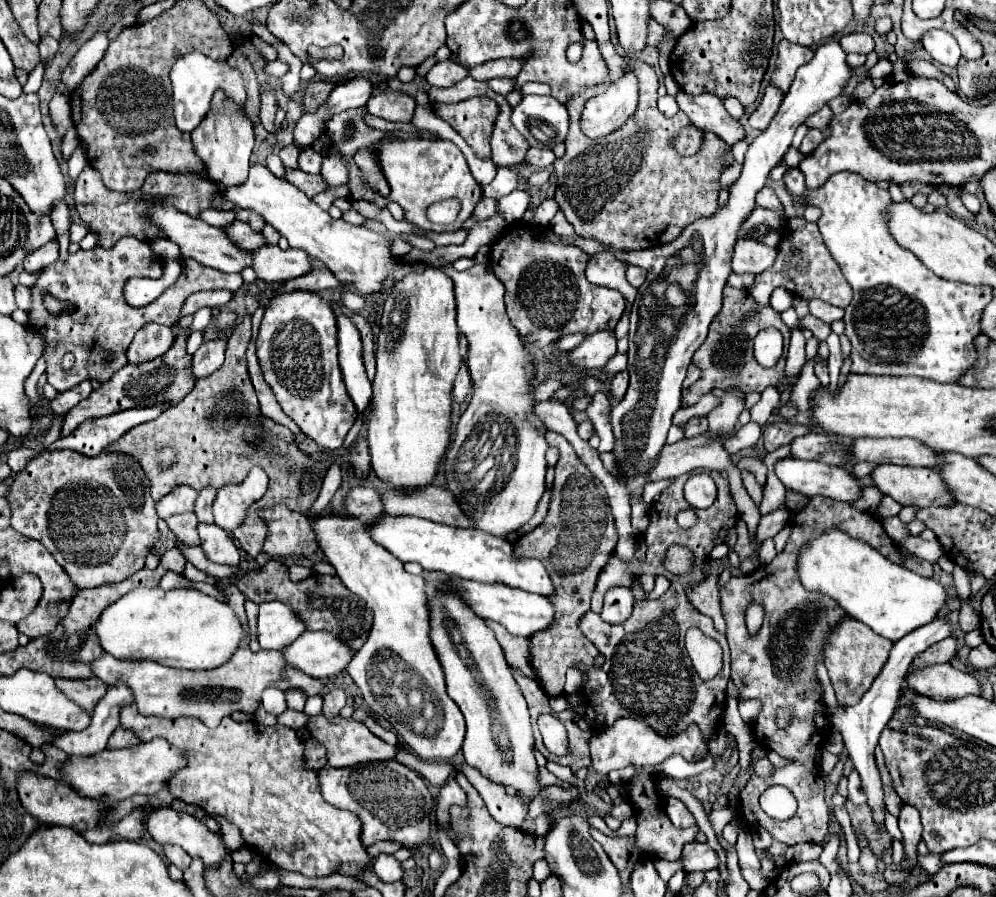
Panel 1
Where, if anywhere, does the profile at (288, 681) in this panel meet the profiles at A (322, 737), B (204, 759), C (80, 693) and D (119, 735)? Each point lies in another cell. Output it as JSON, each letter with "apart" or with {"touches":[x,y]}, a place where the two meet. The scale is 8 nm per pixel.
{"A":"apart","B":{"touches":[179,717]},"C":{"touches":[100,680]},"D":"apart"}

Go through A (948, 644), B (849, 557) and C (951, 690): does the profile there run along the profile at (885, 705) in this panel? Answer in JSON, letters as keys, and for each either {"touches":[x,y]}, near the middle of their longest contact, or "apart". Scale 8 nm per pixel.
{"A":{"touches":[926,650]},"B":{"touches":[914,630]},"C":{"touches":[904,678]}}

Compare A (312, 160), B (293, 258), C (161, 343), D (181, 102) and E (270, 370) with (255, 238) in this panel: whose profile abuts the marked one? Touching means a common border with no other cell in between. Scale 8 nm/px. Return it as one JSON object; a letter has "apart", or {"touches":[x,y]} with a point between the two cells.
{"A":"apart","B":{"touches":[257,247]},"C":"apart","D":"apart","E":"apart"}

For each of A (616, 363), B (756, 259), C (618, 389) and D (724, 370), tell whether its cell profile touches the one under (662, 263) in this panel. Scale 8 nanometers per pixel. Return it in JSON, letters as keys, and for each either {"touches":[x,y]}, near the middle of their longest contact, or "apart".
{"A":{"touches":[627,360]},"B":{"touches":[732,256]},"C":{"touches":[627,387]},"D":{"touches":[710,323]}}

